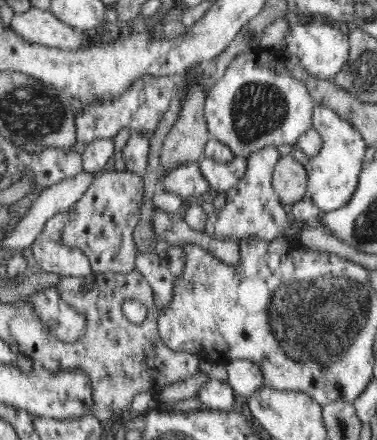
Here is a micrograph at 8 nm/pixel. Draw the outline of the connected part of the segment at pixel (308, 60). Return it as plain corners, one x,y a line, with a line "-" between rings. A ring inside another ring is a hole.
318,18
291,24
283,42
285,49
298,56
300,65
316,78
332,80
348,64
350,48
347,29
332,25
328,20

